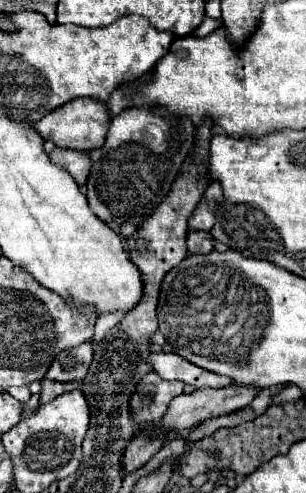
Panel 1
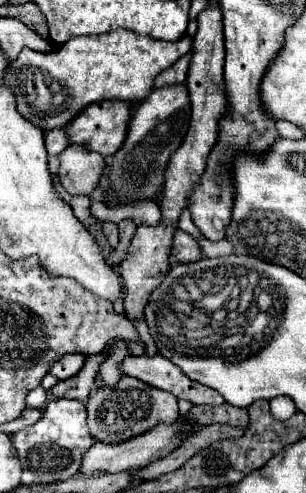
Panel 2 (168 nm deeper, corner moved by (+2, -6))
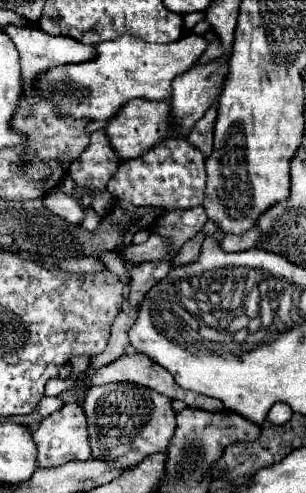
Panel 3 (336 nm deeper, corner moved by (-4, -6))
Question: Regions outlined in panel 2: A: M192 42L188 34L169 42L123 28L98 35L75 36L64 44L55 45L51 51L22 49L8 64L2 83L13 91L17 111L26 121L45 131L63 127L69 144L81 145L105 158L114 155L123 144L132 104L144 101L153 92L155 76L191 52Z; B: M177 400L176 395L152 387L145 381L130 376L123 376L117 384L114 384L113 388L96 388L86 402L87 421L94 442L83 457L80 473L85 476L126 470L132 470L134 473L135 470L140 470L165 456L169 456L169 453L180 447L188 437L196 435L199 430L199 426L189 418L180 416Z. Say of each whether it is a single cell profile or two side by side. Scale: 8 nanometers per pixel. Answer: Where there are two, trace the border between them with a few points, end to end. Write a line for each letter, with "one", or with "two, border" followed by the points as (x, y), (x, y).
A: two, border (131, 104), (127, 100), (118, 99), (91, 102), (63, 127)
B: two, border (180, 416), (170, 422), (161, 422), (144, 433), (124, 441), (114, 443), (94, 440)

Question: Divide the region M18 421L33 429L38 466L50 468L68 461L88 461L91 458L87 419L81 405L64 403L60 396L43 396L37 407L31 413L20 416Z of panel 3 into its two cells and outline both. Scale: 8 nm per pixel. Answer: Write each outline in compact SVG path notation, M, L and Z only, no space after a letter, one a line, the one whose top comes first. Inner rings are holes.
M43 396L37 407L31 413L20 416L18 421L20 424L28 425L29 428L34 429L45 417L55 413L55 411L59 411L65 405L66 403L64 403L60 396Z
M66 403L59 411L45 417L34 427L32 434L37 447L38 466L50 468L68 461L88 461L91 458L87 419L82 406L77 403Z

